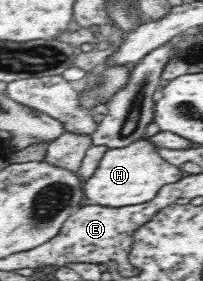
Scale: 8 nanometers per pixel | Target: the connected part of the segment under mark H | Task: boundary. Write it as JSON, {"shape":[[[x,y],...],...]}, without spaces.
{"shape":[[[143,138],[124,147],[107,149],[93,174],[83,180],[86,202],[107,208],[139,205],[153,200],[165,184],[177,182],[184,176],[182,170],[162,158],[155,147]]]}

